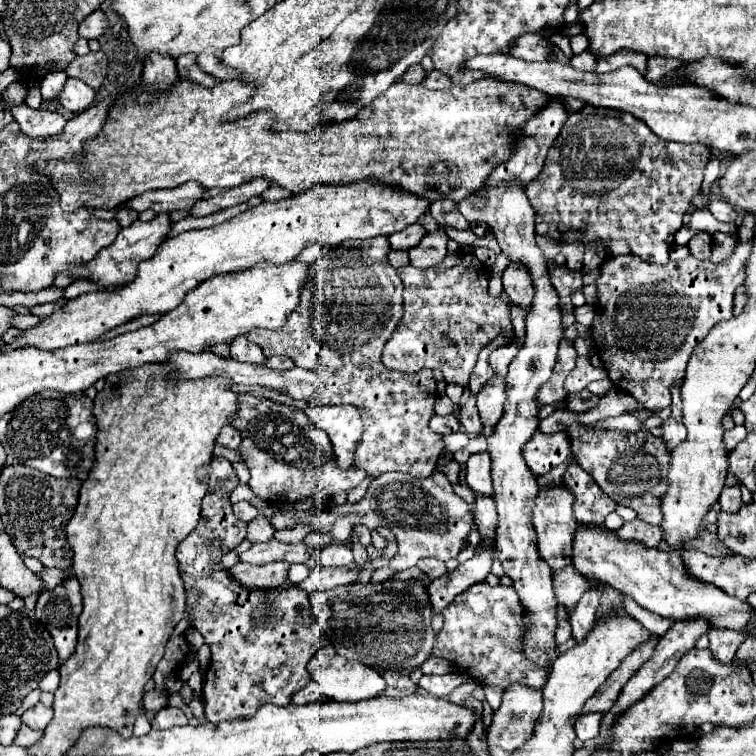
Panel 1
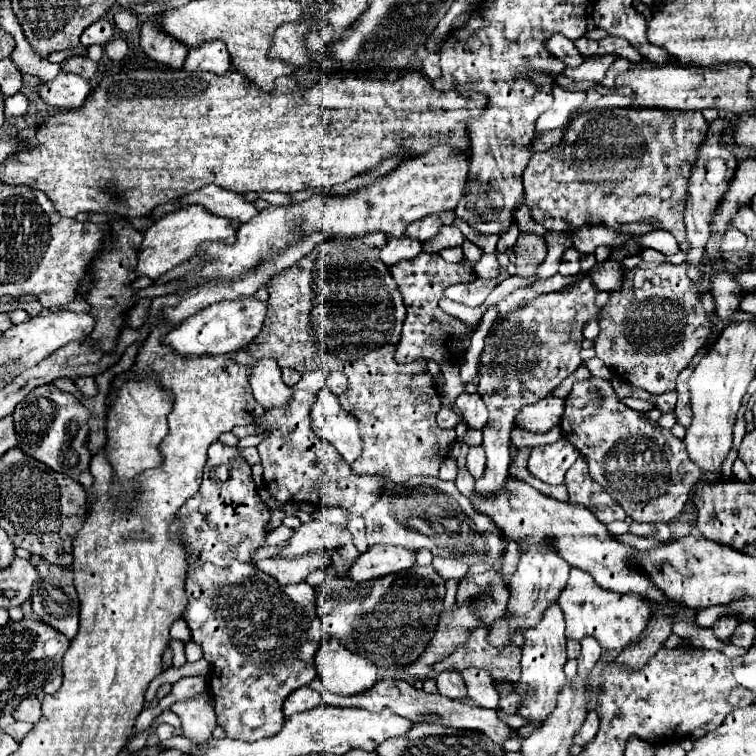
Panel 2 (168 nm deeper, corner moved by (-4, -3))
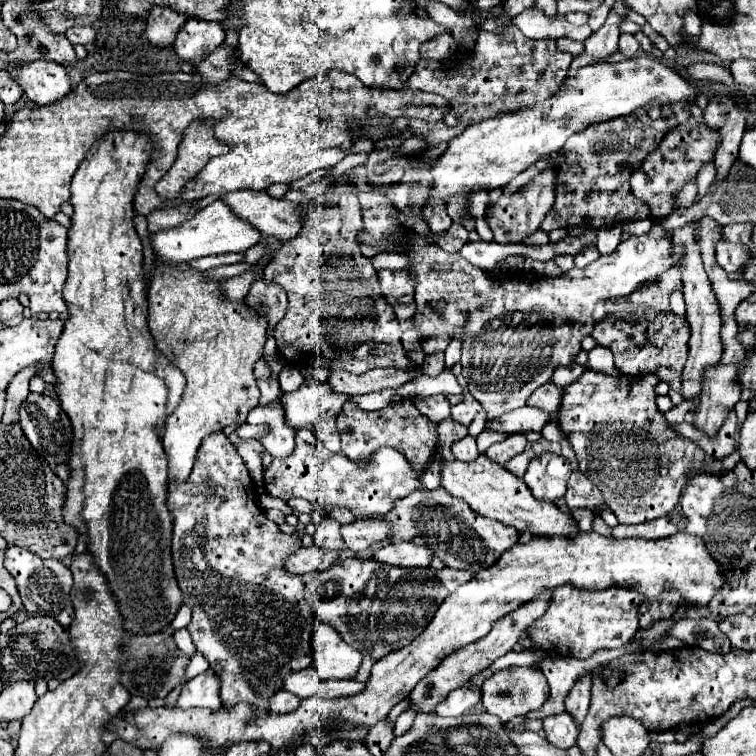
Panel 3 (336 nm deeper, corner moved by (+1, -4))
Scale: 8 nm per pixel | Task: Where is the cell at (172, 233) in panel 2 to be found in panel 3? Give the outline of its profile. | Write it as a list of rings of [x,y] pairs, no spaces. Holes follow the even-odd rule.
[[[215,200],[213,204],[199,210],[191,220],[187,220],[179,228],[157,232],[151,240],[153,240],[153,252],[161,260],[179,264],[179,262],[191,262],[201,256],[211,256],[211,254],[245,252],[251,246],[255,246],[261,236],[263,234],[255,230],[255,226],[243,222],[243,218],[235,218],[235,214],[231,214],[231,208],[223,204],[223,200]]]

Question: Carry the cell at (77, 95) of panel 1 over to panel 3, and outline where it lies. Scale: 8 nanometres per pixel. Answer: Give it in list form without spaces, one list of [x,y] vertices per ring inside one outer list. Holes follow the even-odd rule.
[[[35,60],[21,64],[7,64],[5,66],[11,78],[23,88],[29,100],[33,100],[39,106],[47,106],[51,102],[61,100],[69,90],[69,76],[65,68],[57,62],[47,60]]]

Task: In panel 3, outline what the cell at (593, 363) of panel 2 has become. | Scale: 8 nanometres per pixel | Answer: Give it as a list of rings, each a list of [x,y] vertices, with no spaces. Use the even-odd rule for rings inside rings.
[[[577,364],[559,366],[559,368],[553,372],[551,382],[561,388],[561,378],[563,378],[563,384],[571,384],[571,382],[575,382],[583,372],[585,372],[585,366],[577,366]]]

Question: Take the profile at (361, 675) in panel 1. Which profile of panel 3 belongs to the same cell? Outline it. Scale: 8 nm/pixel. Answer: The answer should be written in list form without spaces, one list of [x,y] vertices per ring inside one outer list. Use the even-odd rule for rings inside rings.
[[[319,620],[313,626],[311,651],[312,666],[321,678],[351,680],[363,660],[363,654],[349,646],[333,626]]]

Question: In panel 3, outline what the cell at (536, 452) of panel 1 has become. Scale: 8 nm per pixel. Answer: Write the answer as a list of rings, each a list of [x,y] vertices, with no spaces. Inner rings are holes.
[[[543,454],[533,460],[523,476],[531,494],[543,502],[557,502],[565,496],[567,478],[571,476],[571,464],[557,454]]]

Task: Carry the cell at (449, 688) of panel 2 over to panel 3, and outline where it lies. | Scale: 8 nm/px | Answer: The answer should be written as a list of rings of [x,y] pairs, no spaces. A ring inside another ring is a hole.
[[[467,686],[453,690],[439,706],[439,716],[461,716],[465,712],[471,712],[481,702],[481,690],[477,686]]]

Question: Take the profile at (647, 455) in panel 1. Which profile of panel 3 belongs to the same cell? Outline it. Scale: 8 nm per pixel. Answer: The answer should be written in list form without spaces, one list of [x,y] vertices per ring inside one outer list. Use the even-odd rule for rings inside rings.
[[[587,368],[577,382],[563,388],[563,402],[557,412],[559,428],[569,438],[579,460],[579,468],[583,470],[583,474],[587,474],[587,478],[591,478],[591,482],[595,482],[595,486],[599,486],[603,500],[615,512],[621,524],[641,524],[667,516],[679,502],[679,492],[691,476],[699,472],[727,472],[741,460],[737,452],[723,460],[707,458],[697,444],[677,434],[667,424],[667,420],[655,404],[655,386],[659,382],[661,380],[655,378],[655,374],[643,374],[643,378],[631,378],[629,374],[621,374],[619,378],[613,378],[609,374]]]

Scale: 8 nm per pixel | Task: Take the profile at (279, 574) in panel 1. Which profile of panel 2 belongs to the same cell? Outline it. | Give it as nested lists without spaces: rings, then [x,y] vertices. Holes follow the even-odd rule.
[[[310,553],[308,557],[296,557],[296,559],[262,559],[256,563],[256,567],[268,575],[272,575],[280,585],[300,583],[308,577],[308,573],[328,567],[330,555],[326,553]]]

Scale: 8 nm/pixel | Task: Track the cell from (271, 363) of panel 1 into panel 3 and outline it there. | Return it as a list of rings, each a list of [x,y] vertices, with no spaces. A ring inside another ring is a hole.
[[[285,366],[285,368],[281,370],[281,374],[279,374],[279,384],[281,384],[281,390],[283,390],[283,392],[293,392],[293,390],[297,390],[297,388],[301,386],[301,382],[303,382],[303,376],[301,376],[301,372],[295,370],[295,368]]]

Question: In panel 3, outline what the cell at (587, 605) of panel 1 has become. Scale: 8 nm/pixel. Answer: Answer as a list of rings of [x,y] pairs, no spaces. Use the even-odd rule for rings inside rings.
[[[585,674],[585,676],[581,676],[577,680],[577,684],[573,686],[573,690],[565,698],[565,712],[571,714],[575,718],[575,722],[579,722],[579,726],[583,724],[583,718],[587,716],[589,692],[591,692],[591,676]]]

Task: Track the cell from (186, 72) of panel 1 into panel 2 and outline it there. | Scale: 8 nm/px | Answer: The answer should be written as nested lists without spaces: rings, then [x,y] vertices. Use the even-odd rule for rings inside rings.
[[[208,41],[206,45],[192,49],[184,63],[186,71],[212,71],[216,75],[224,75],[230,71],[230,55],[222,41]]]

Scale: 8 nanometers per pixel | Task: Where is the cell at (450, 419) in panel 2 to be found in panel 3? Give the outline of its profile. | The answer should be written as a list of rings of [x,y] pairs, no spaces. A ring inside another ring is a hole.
[[[435,394],[435,396],[411,396],[411,400],[415,402],[417,410],[421,414],[425,414],[431,422],[441,422],[443,418],[449,418],[449,400],[443,394]]]

